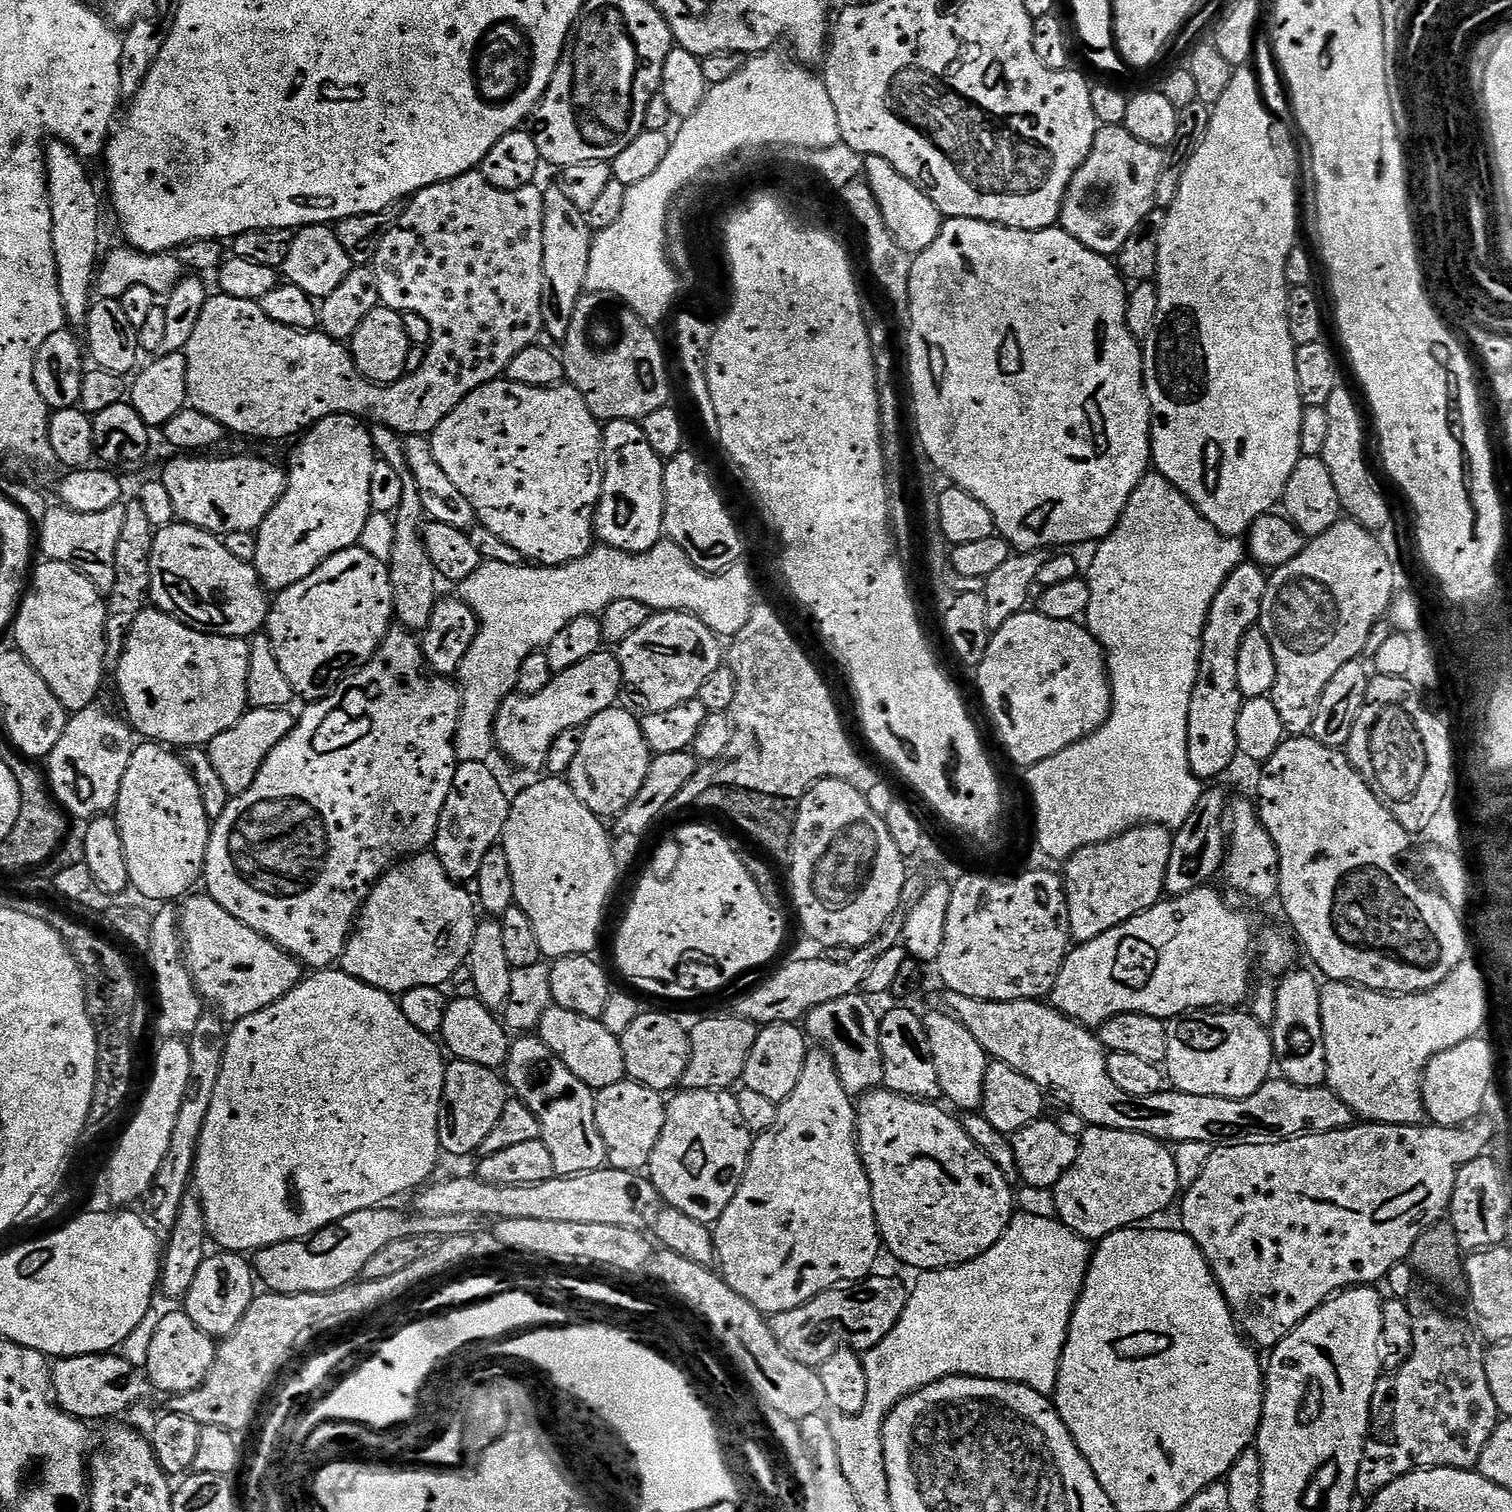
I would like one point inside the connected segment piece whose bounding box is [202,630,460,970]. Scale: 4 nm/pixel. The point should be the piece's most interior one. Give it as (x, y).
(358, 785)

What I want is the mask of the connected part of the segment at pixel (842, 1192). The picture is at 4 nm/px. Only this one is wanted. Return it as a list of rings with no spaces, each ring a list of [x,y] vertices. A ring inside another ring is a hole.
[[[816,1046],[809,1051],[802,1066],[802,1074],[798,1078],[798,1086],[794,1086],[792,1093],[777,1107],[774,1126],[770,1126],[753,1139],[752,1153],[748,1155],[744,1177],[740,1179],[734,1198],[730,1198],[730,1206],[726,1206],[726,1210],[712,1228],[712,1245],[716,1251],[716,1264],[720,1277],[728,1283],[730,1290],[738,1290],[738,1294],[742,1294],[746,1302],[750,1302],[757,1310],[768,1316],[794,1310],[810,1302],[810,1298],[814,1298],[819,1292],[825,1292],[827,1288],[859,1282],[873,1275],[875,1268],[872,1267],[876,1264],[876,1255],[882,1252],[882,1241],[876,1225],[870,1182],[864,1164],[860,1161],[860,1150],[856,1146],[856,1109],[853,1097],[848,1096],[846,1090],[842,1090],[842,1082],[838,1082],[836,1067],[823,1047]]]

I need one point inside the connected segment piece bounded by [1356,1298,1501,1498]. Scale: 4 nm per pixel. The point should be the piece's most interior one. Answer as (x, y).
(1437, 1412)

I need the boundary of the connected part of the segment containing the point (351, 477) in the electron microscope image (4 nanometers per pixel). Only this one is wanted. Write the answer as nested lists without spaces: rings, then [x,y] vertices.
[[[327,416],[322,418],[295,441],[286,463],[284,493],[256,529],[256,559],[254,567],[260,583],[269,593],[302,582],[326,558],[347,548],[355,548],[362,538],[368,517],[373,515],[370,502],[370,474],[377,462],[376,448],[367,423],[355,416]]]

